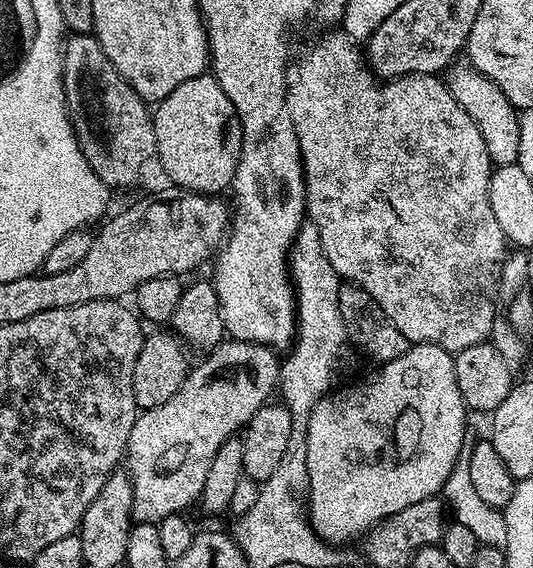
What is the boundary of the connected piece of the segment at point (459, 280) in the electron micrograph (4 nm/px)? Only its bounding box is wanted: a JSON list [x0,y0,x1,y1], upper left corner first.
[286,31,506,355]

